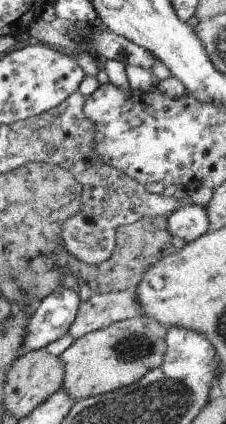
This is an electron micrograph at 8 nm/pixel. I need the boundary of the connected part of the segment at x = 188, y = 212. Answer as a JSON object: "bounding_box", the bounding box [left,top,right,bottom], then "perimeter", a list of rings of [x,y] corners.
{"bounding_box":[167,204,208,243],"perimeter":[[[187,204],[172,210],[167,218],[167,232],[181,238],[185,243],[192,242],[207,233],[208,218],[205,210],[194,204]]]}

